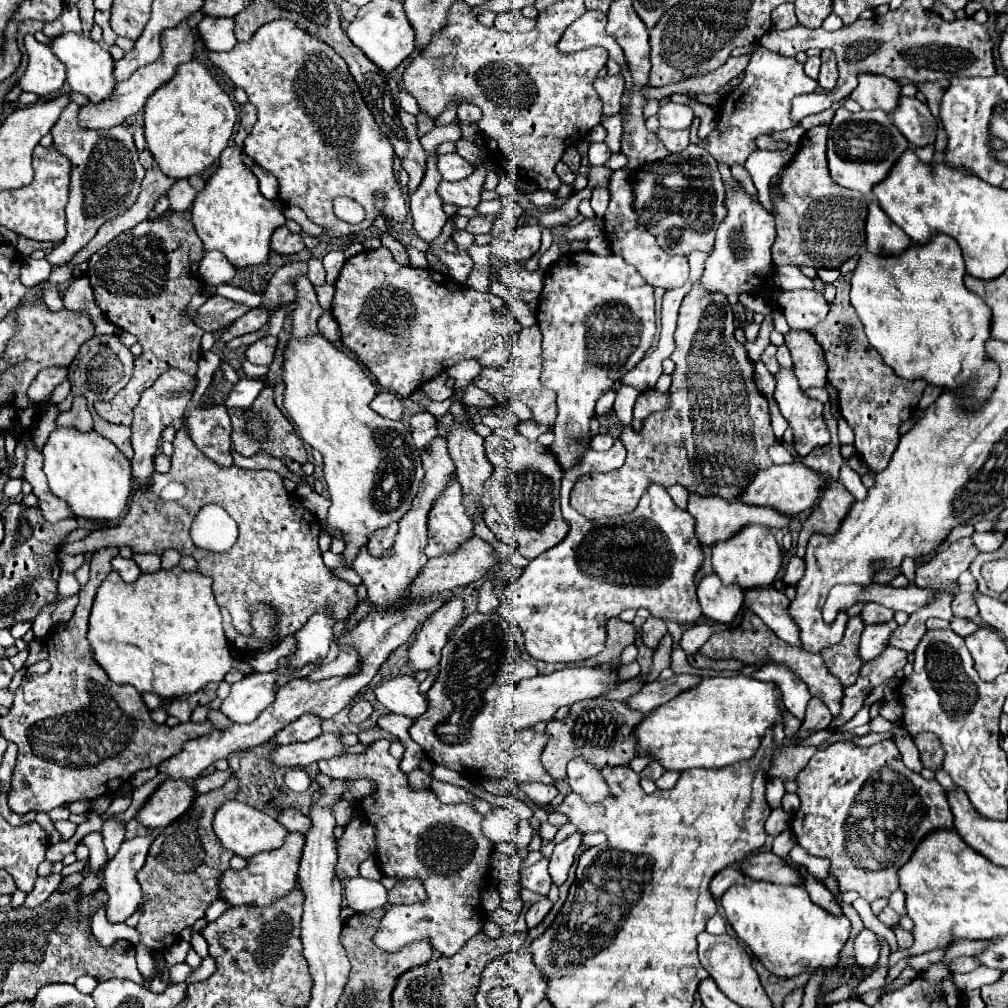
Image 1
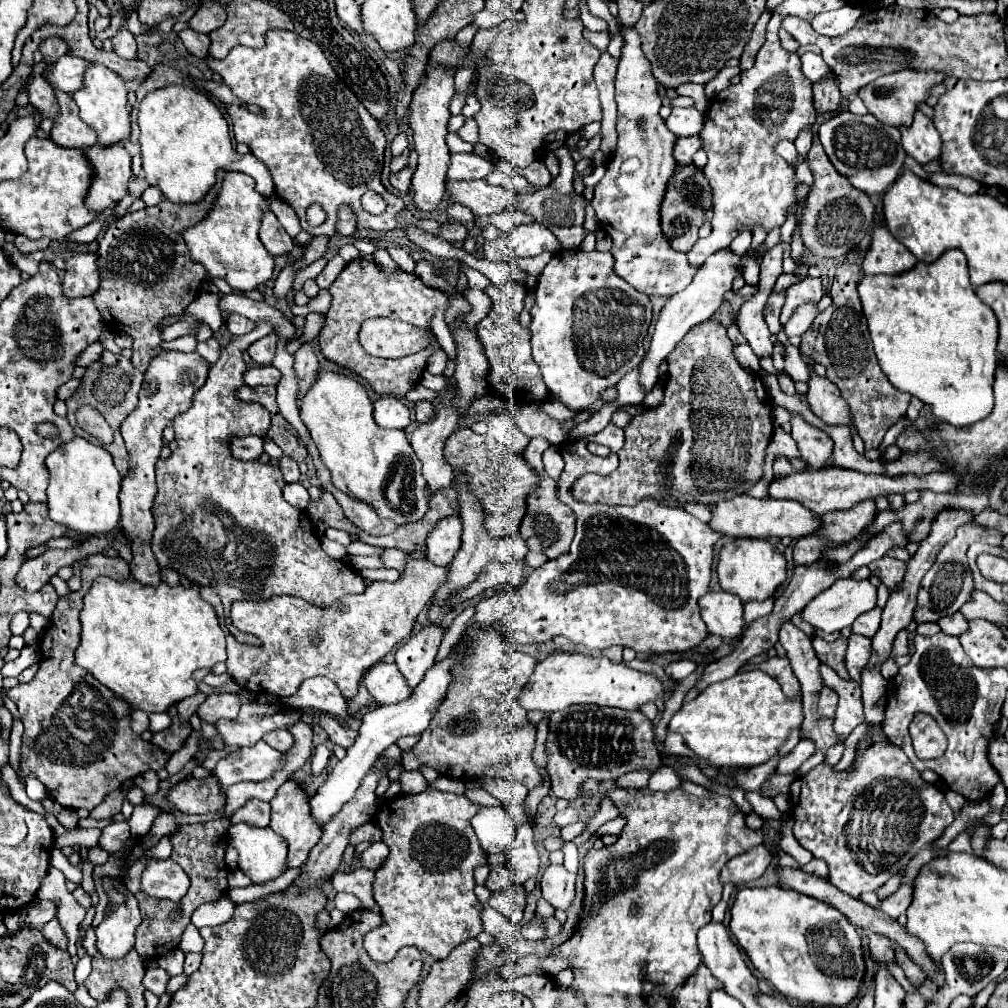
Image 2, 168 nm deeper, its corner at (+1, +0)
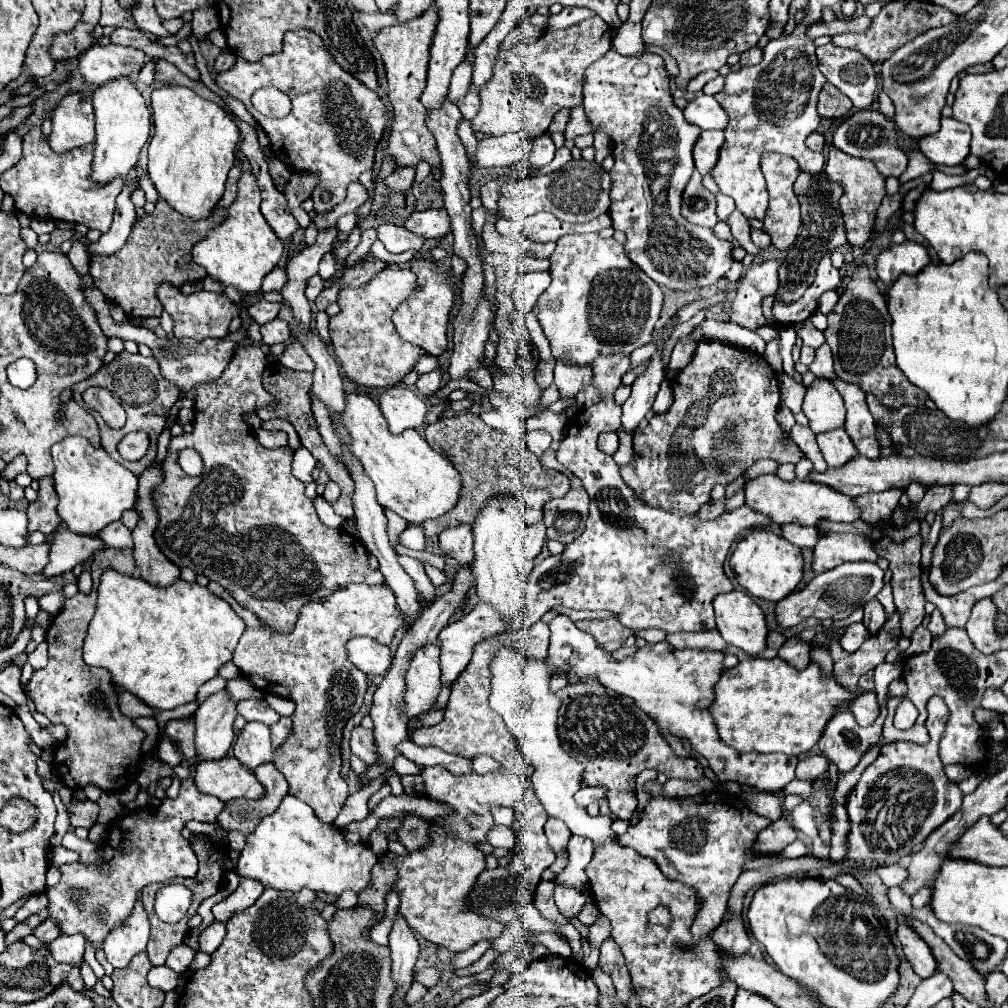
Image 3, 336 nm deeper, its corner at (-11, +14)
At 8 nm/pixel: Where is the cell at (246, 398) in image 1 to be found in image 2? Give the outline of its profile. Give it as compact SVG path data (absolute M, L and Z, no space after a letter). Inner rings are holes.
M257 366L245 372L245 386L277 386L281 372L275 366Z

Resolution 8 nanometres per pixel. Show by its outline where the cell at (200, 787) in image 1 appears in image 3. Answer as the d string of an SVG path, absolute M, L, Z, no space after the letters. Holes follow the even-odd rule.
M247 722L233 744L233 752L247 770L253 770L263 762L271 762L275 750L271 748L269 726L261 722Z

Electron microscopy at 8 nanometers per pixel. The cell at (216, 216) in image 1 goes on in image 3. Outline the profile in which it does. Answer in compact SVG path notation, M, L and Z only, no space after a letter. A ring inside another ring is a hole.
M239 188L239 194L229 208L229 220L225 220L211 236L195 244L193 262L205 268L207 276L223 288L233 286L239 294L247 294L261 288L263 278L277 266L281 254L283 242L271 232L259 206L243 206L243 188Z

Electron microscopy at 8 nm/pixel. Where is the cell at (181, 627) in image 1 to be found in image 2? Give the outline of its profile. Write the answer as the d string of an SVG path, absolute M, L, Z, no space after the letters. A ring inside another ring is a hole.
M99 576L93 582L91 590L87 592L85 606L81 610L81 644L75 650L75 664L85 668L89 674L93 674L101 684L111 688L115 694L119 694L121 698L131 702L131 706L141 708L145 712L165 712L173 702L179 702L179 700L185 700L185 698L193 696L197 692L197 682L193 680L193 672L199 670L199 668L213 668L217 662L225 662L227 660L227 654L225 654L225 632L221 630L221 626L217 622L215 608L199 596L199 590L201 590L199 584L191 584L189 588L183 588L181 584L169 586L167 582L161 582L159 586L145 586L145 584L137 582L135 578L127 578L127 580L119 582L119 580L113 580L113 578L107 578L107 576Z

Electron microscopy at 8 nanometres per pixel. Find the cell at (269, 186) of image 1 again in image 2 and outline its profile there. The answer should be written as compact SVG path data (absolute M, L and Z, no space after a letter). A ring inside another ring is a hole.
M169 84L149 92L137 112L141 128L141 156L145 180L157 186L171 202L199 202L215 184L219 170L241 170L255 178L257 192L271 196L275 192L273 178L261 160L249 160L251 154L237 154L231 144L229 124L221 110L205 94L183 86Z

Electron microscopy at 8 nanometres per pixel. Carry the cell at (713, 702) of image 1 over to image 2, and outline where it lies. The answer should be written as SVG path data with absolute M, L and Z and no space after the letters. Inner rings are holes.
M749 670L735 674L733 678L727 678L723 682L707 686L699 696L691 702L685 702L681 710L673 714L669 720L667 732L681 734L685 744L691 748L691 752L703 760L707 760L711 766L757 766L767 762L773 756L785 756L789 754L797 742L801 740L799 734L801 728L801 700L789 700L785 698L781 686L761 670Z

